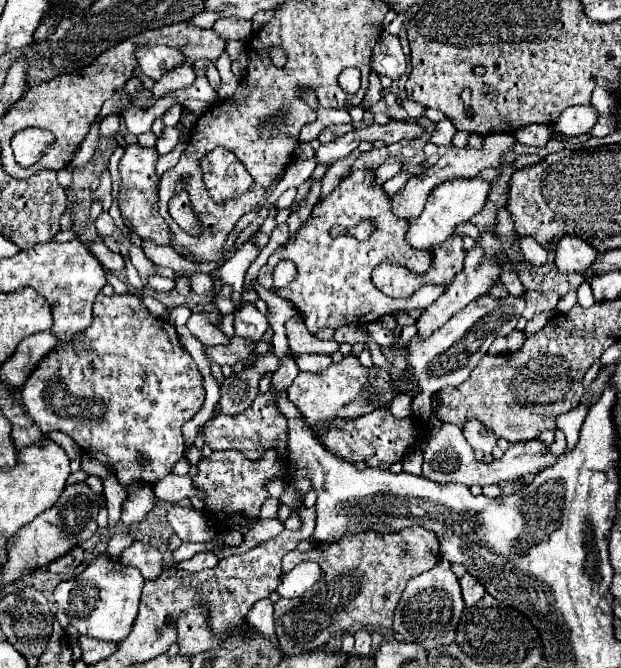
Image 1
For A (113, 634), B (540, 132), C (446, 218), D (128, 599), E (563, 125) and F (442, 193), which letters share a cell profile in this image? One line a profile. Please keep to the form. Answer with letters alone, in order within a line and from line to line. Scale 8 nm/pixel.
A D
B
C F
E

